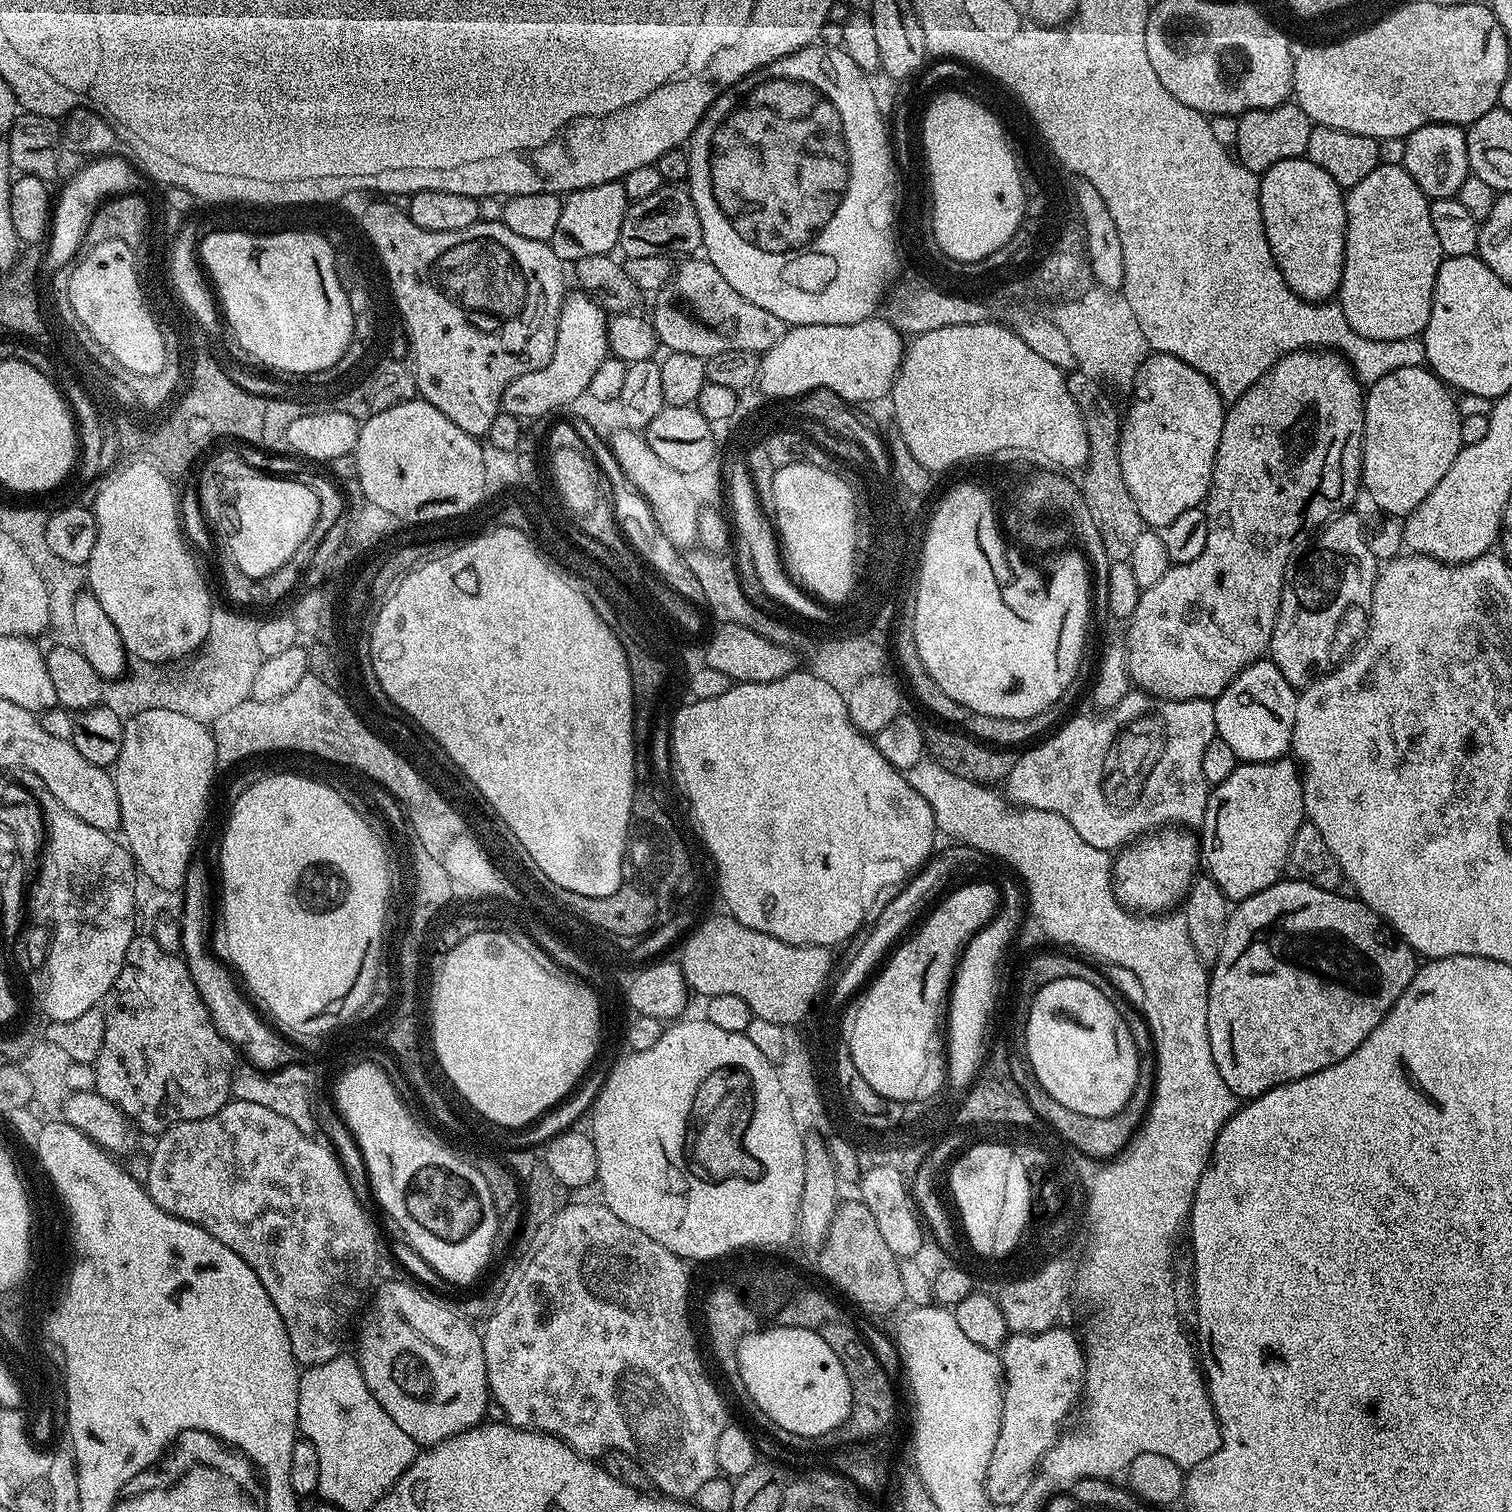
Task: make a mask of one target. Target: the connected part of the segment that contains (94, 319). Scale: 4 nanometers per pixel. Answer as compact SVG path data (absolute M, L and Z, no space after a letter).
M98 242L75 261L67 293L82 325L126 370L158 375L166 362L167 350L163 348L163 336L156 336L156 328L152 328L152 320L148 320L148 312L140 304L132 270L134 261L126 242Z

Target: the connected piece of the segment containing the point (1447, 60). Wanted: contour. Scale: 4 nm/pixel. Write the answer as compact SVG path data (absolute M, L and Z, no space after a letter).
M1396 18L1394 48L1362 48L1362 52L1352 52L1356 48L1339 47L1334 47L1334 52L1321 49L1313 49L1310 52L1305 52L1303 49L1297 51L1292 61L1294 66L1292 96L1299 108L1312 119L1313 125L1330 126L1334 130L1346 130L1350 134L1362 134L1363 136L1374 138L1378 142L1386 138L1407 138L1414 130L1418 130L1427 124L1458 124L1467 126L1473 124L1478 118L1482 118L1482 114L1486 114L1490 109L1497 107L1504 79L1510 71L1510 64L1508 64L1510 41L1506 38L1502 26L1499 24L1496 27L1496 36L1488 36L1488 38L1492 38L1492 42L1444 42L1444 36L1430 36L1430 32L1418 30L1418 24L1404 24L1402 18Z

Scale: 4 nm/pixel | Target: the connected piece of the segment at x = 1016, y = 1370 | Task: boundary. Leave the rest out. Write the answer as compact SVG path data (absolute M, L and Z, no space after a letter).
M1055 1326L1042 1333L1009 1335L1002 1349L1002 1391L1004 1405L998 1442L994 1442L994 1454L990 1454L984 1489L991 1504L997 1509L1008 1510L1018 1502L1018 1498L1022 1498L1022 1494L1026 1494L1044 1455L1060 1439L1065 1427L1064 1419L1071 1414L1075 1404L1077 1407L1081 1403L1084 1391L1084 1345L1081 1337L1062 1326Z

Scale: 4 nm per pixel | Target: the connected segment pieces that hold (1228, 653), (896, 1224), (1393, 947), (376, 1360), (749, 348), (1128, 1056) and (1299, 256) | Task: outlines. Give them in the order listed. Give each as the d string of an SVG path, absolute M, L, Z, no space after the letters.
M1301 350L1298 352L1291 352L1289 356L1283 356L1272 369L1266 373L1258 382L1254 382L1254 386L1250 386L1250 390L1246 390L1246 394L1242 394L1234 401L1231 401L1230 407L1224 413L1224 425L1222 426L1222 438L1218 442L1218 454L1214 458L1214 474L1212 475L1212 485L1208 491L1208 498L1206 501L1206 511L1208 514L1208 533L1206 534L1206 547L1203 548L1202 554L1198 554L1198 558L1194 558L1194 562L1186 562L1185 564L1172 564L1166 570L1166 574L1162 574L1162 579L1154 582L1154 586L1143 589L1138 598L1138 606L1134 610L1132 619L1127 621L1126 628L1128 628L1128 640L1126 639L1126 647L1128 650L1128 674L1131 683L1137 689L1149 692L1152 696L1161 696L1164 700L1211 700L1215 701L1217 696L1220 696L1230 686L1230 682L1234 682L1234 678L1240 673L1243 668L1248 668L1254 661L1261 659L1271 649L1272 635L1274 634L1274 626L1276 625L1276 615L1280 609L1280 595L1284 589L1284 581L1286 573L1289 571L1288 563L1292 560L1292 555L1295 554L1296 548L1300 548L1304 543L1307 545L1309 541L1317 535L1318 529L1327 524L1329 520L1341 515L1356 500L1356 491L1359 493L1362 488L1362 469L1360 466L1360 458L1364 455L1364 397L1366 395L1365 389L1362 387L1359 380L1356 379L1356 374L1352 370L1352 365L1344 359L1338 352L1331 350Z
M876 1164L873 1168L865 1167L859 1177L859 1199L864 1201L870 1214L874 1214L874 1222L886 1241L886 1246L898 1258L915 1257L916 1252L926 1241L926 1228L921 1215L913 1201L909 1181L892 1164Z
M1284 878L1271 884L1266 890L1239 901L1229 911L1226 938L1222 938L1222 950L1211 965L1208 978L1208 1033L1210 1034L1210 1054L1214 1054L1214 1066L1218 1066L1218 1074L1222 1074L1222 1082L1230 1086L1230 1090L1236 1097L1261 1096L1263 1092L1268 1092L1271 1088L1289 1084L1298 1078L1306 1078L1354 1054L1354 1050L1362 1046L1362 1042L1382 1022L1382 1018L1386 1018L1386 1014L1392 1009L1394 1002L1398 1002L1406 986L1410 986L1418 967L1417 953L1413 952L1412 947L1406 941L1401 940L1381 920L1378 913L1370 910L1358 898L1340 895L1339 891L1327 892L1318 886L1310 886L1310 882Z
M392 1280L375 1289L376 1297L364 1316L364 1329L356 1340L354 1355L366 1386L370 1386L370 1394L378 1398L382 1410L414 1438L417 1446L431 1446L462 1434L485 1419L488 1404L490 1408L488 1375L484 1342L481 1333L472 1329L473 1321L459 1311L456 1313L446 1301L427 1296L423 1287L412 1284Z
M688 258L675 269L672 277L655 293L656 305L650 319L657 341L668 352L694 354L707 358L723 352L755 352L763 354L784 336L786 325L774 318L770 310L746 302L707 258Z
M1058 978L1039 988L1030 1006L1028 1022L1023 1033L1024 1047L1028 1049L1030 1066L1038 1078L1038 1082L1042 1082L1046 1094L1050 1094L1050 1098L1054 1098L1054 1102L1062 1102L1062 1106L1068 1107L1072 1112L1090 1114L1090 1118L1110 1118L1110 1114L1118 1114L1118 1110L1122 1110L1122 1106L1126 1106L1126 1102L1130 1102L1130 1094L1134 1094L1134 1086L1138 1082L1138 1054L1134 1046L1134 1038L1130 1038L1130 1030L1126 1026L1126 1022L1122 1022L1118 1010L1114 1010L1110 998L1106 998L1106 994L1102 994L1102 990L1098 990L1089 980Z
M1295 156L1282 162L1274 162L1274 166L1270 166L1260 176L1262 226L1266 230L1266 242L1270 246L1270 254L1274 258L1274 262L1278 266L1282 278L1286 282L1286 286L1290 286L1290 290L1294 290L1294 294L1298 294L1303 300L1309 302L1328 302L1339 293L1342 274L1344 273L1344 235L1346 234L1345 199L1345 193L1338 186L1338 182L1334 182L1334 178L1330 178L1330 174L1326 174L1326 170L1322 170L1322 166L1318 166L1313 160L1307 159L1304 156Z

